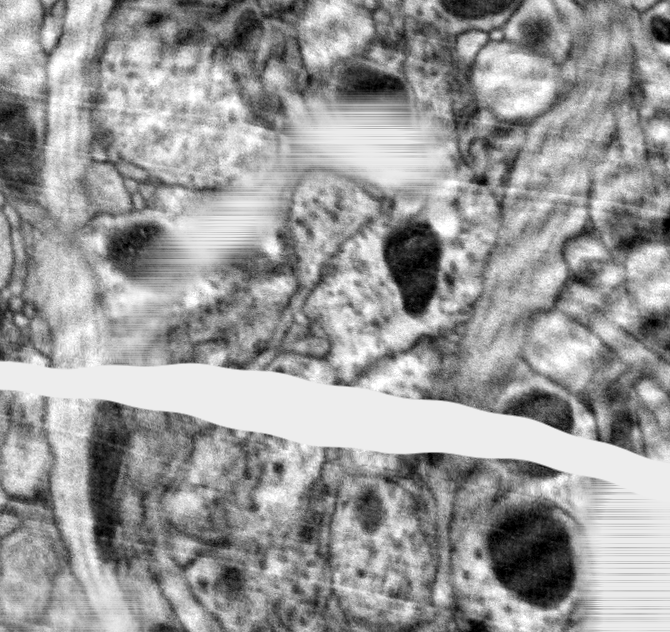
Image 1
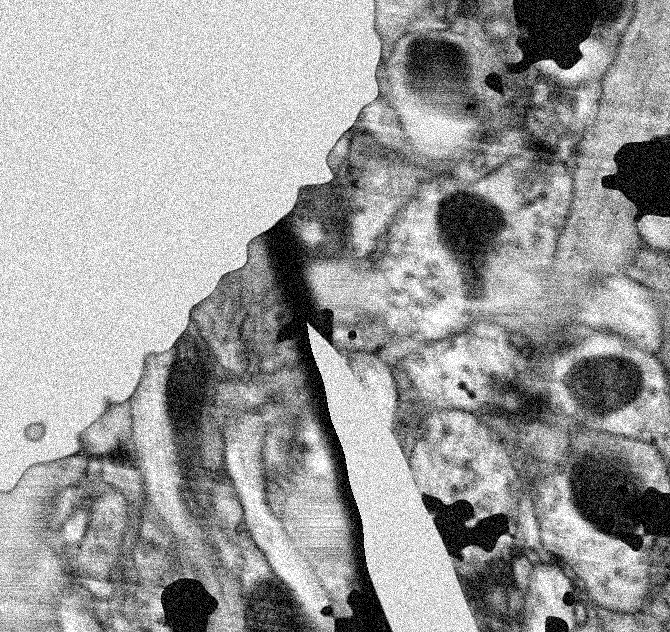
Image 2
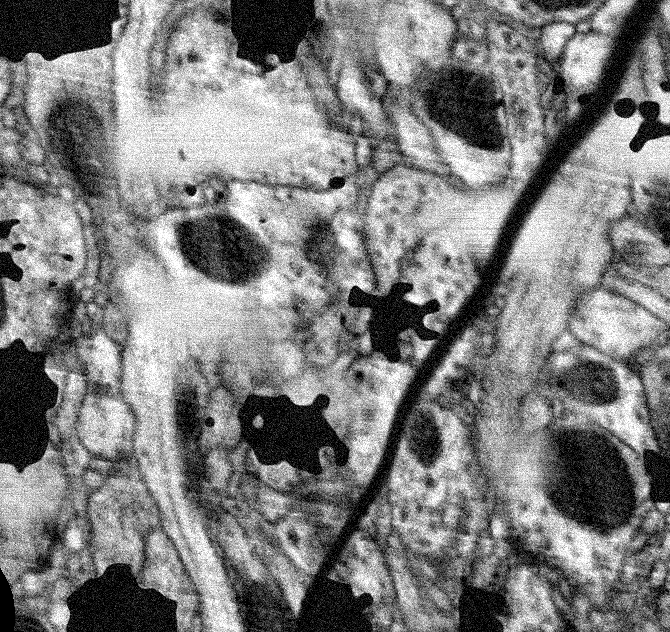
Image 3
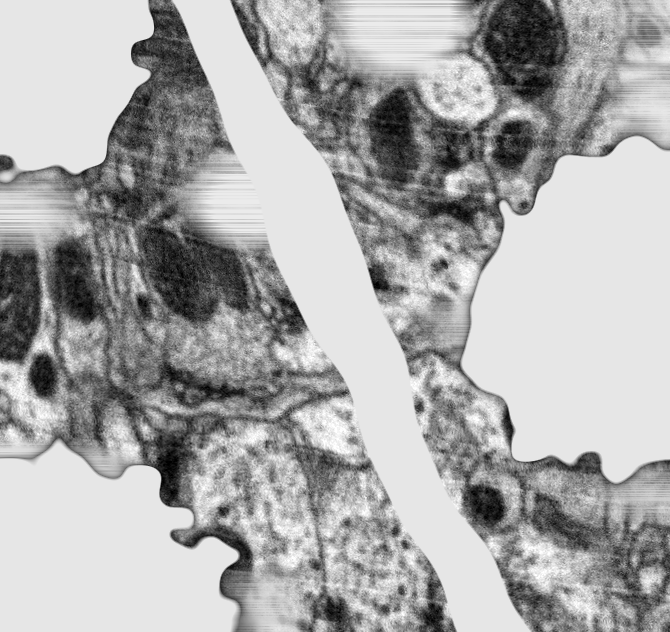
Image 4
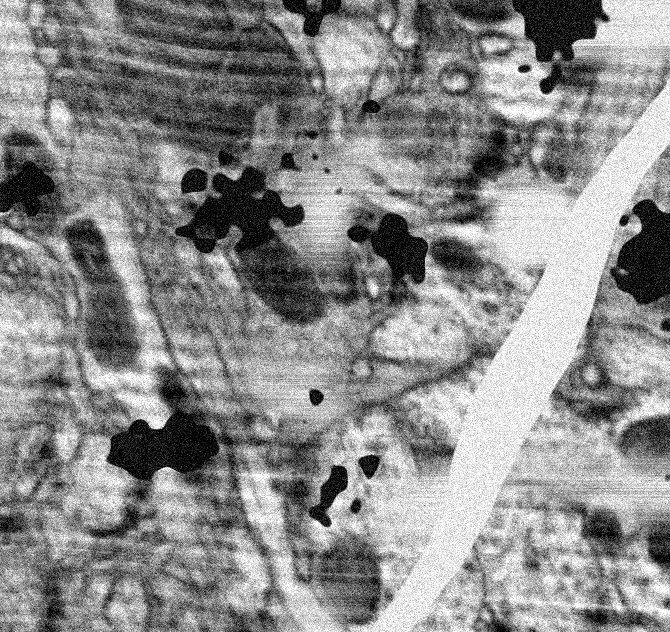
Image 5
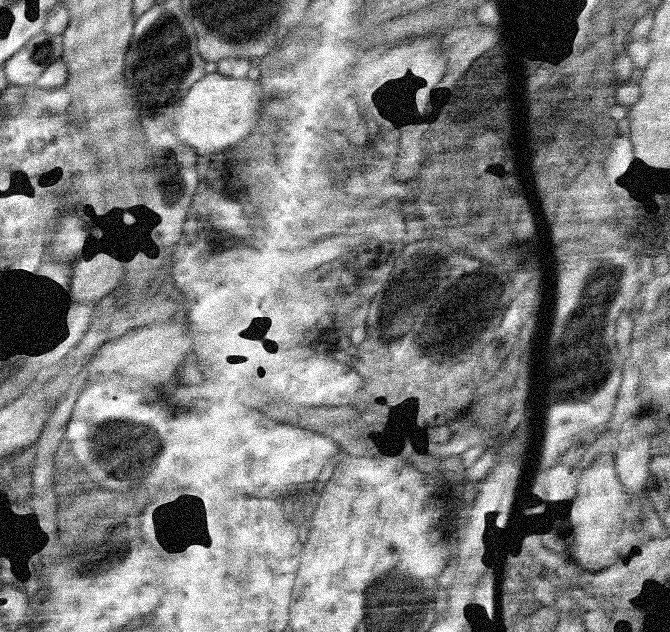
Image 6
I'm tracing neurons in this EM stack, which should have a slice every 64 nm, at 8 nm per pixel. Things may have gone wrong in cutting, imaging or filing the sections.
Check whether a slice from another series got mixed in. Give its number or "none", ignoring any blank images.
none

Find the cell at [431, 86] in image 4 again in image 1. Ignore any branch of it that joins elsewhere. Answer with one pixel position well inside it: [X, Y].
[520, 86]

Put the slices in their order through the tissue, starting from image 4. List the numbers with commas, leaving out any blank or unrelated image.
4, 6, 5, 2, 1, 3

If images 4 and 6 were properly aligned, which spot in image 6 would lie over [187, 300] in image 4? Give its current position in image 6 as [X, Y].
[449, 337]

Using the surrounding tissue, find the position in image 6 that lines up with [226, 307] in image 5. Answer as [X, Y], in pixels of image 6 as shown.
[520, 345]

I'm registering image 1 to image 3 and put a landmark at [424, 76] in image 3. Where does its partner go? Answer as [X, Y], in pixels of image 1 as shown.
[342, 75]

